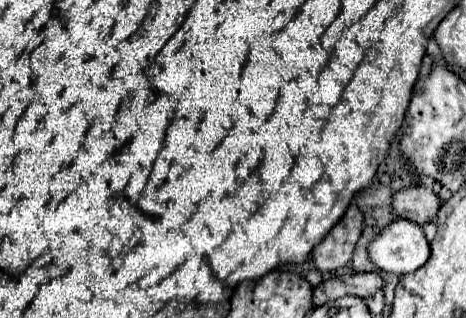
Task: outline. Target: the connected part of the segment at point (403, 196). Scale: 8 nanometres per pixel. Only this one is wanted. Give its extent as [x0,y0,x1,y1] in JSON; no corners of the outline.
[390,185,440,225]

